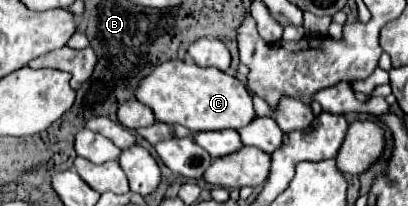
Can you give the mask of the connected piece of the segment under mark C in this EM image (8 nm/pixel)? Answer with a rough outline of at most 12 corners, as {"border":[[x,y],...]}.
{"border":[[168,60],[136,88],[158,122],[238,130],[252,92],[216,68]]}

